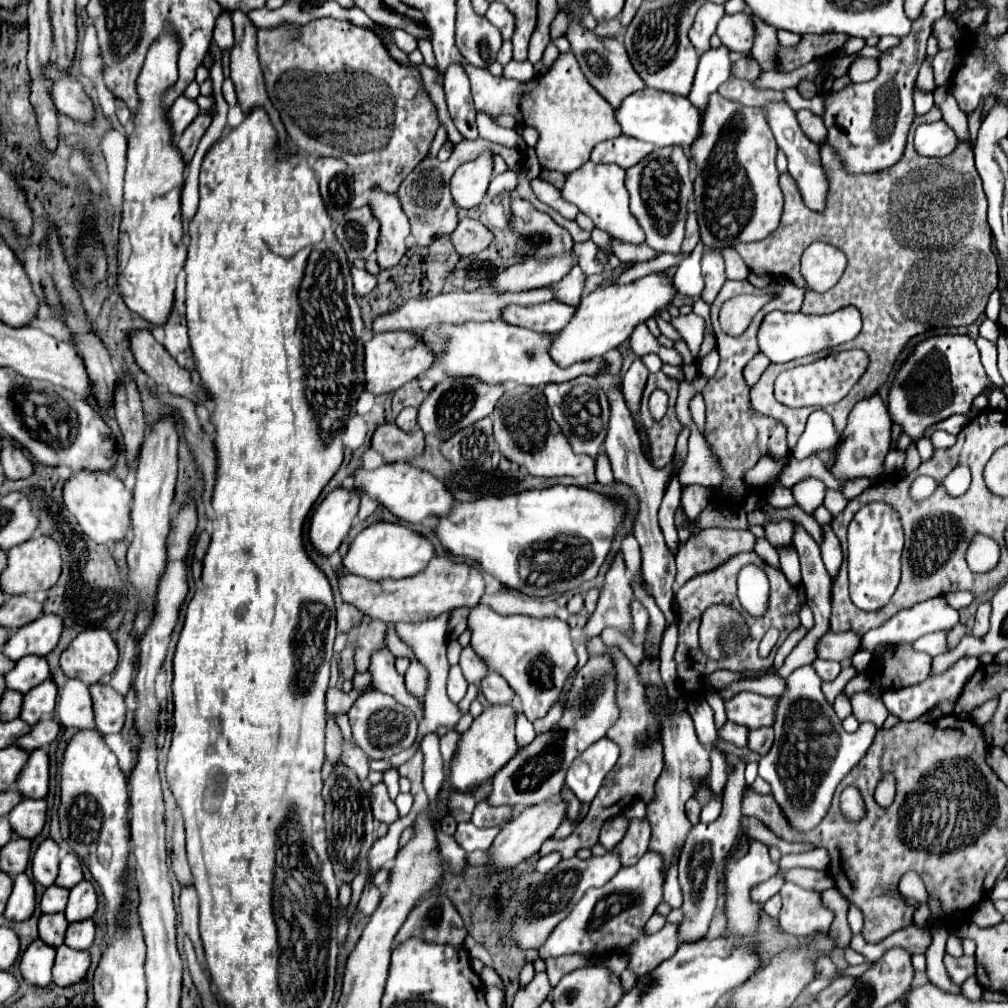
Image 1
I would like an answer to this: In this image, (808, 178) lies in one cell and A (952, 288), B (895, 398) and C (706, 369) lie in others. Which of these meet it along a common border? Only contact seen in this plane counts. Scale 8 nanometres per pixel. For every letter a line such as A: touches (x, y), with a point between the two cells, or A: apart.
A: touches (828, 186)
B: apart
C: apart

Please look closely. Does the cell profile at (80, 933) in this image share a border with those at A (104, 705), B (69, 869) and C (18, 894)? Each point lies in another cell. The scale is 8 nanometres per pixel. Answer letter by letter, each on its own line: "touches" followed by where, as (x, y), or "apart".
A: apart
B: apart
C: apart

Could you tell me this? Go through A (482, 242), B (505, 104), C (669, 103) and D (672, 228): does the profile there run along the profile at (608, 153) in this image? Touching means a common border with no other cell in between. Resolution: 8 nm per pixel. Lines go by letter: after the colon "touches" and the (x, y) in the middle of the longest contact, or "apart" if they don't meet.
A: apart
B: touches (601, 142)
C: touches (639, 140)
D: touches (640, 160)

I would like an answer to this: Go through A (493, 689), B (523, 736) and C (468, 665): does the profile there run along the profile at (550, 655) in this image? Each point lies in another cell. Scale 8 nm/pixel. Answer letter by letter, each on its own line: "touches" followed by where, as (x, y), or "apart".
A: touches (505, 680)
B: touches (525, 715)
C: touches (479, 656)

